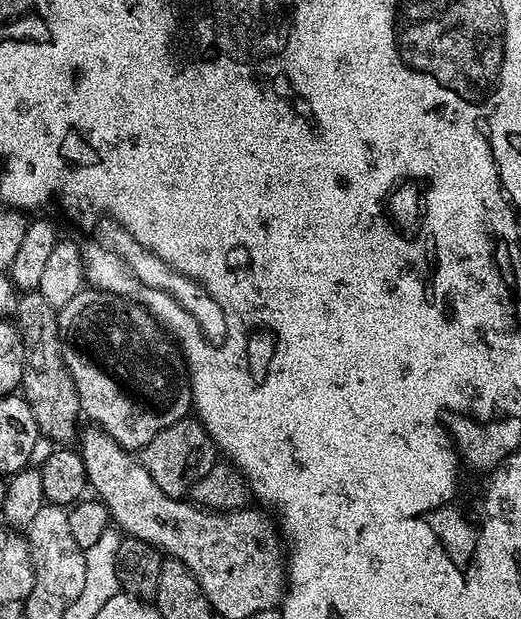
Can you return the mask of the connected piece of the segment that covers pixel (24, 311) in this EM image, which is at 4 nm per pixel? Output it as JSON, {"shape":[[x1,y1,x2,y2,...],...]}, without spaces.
{"shape":[[37,289,24,292,17,301,16,322,23,327,25,340,25,372,19,386,20,394,27,401,37,423,37,430,54,445,69,445,78,438,77,419,81,406,73,379,65,368,63,336,57,327,58,312,45,300]]}

